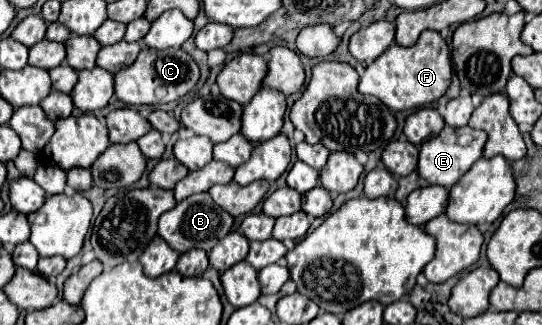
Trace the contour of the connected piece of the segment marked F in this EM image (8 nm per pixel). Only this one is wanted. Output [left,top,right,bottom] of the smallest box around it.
[358,30,452,110]

